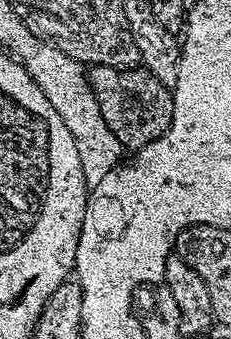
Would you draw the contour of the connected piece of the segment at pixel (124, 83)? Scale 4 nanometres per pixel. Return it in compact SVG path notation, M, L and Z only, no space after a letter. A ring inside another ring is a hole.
M90 67L88 78L100 105L100 117L104 117L104 125L116 133L123 148L131 152L138 151L159 139L168 129L172 121L174 92L150 71L125 67Z

